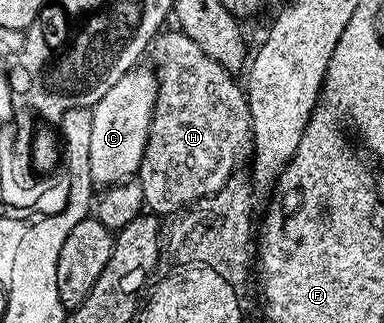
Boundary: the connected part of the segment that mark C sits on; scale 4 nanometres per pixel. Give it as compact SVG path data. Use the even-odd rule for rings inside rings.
M135 67L97 105L91 112L91 147L89 148L89 167L94 186L108 187L128 181L141 168L143 151L151 119L154 101L157 98L157 77L152 68Z

